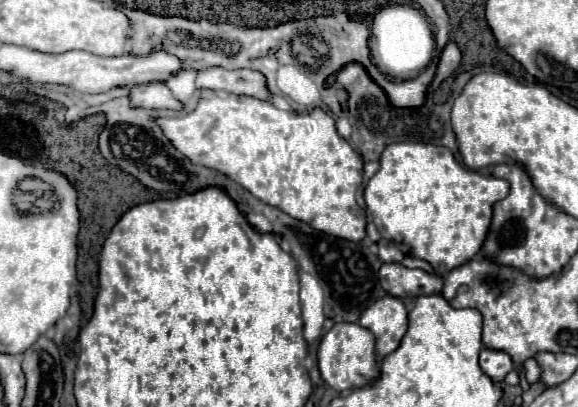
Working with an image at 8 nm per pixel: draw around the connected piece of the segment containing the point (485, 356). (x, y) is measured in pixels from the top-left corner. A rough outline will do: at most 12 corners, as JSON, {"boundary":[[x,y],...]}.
{"boundary":[[483,348],[481,370],[501,382],[515,366],[507,352]]}

